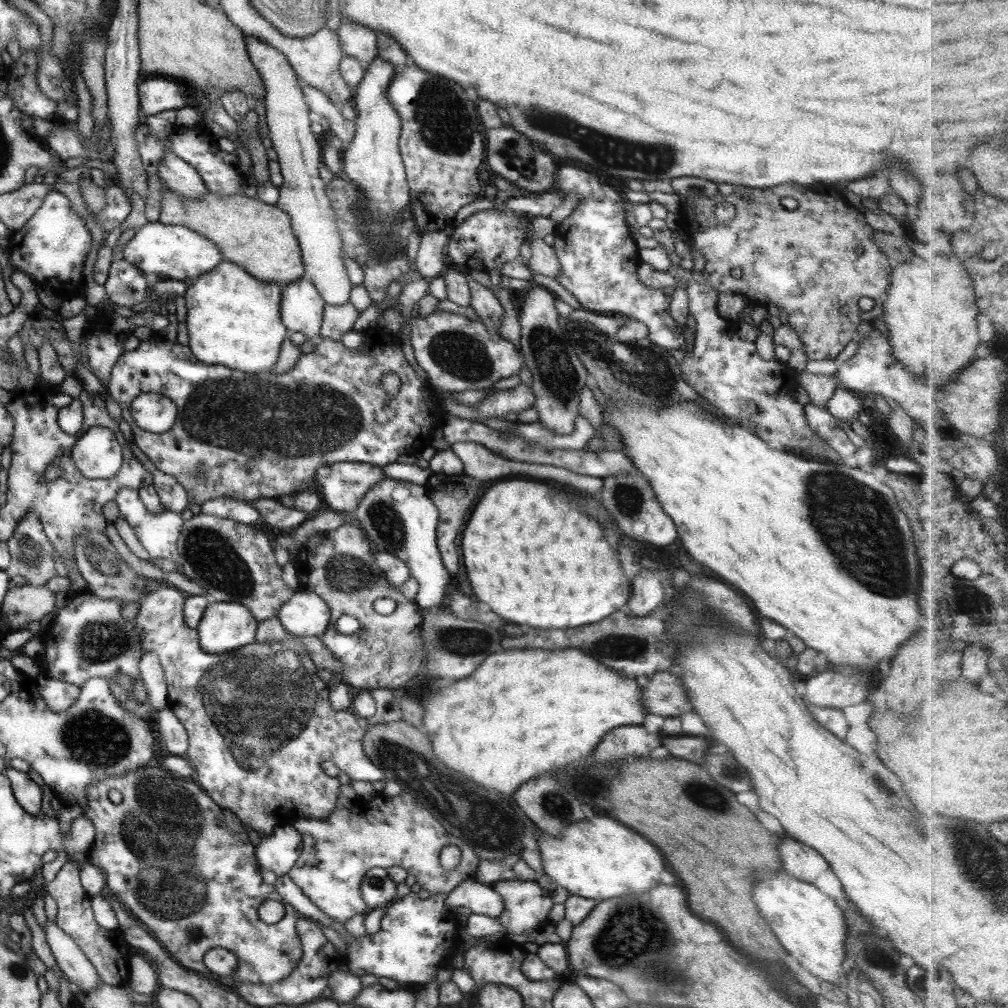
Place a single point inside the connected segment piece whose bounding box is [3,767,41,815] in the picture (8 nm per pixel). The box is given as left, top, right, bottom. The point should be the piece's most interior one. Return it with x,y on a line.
28,795

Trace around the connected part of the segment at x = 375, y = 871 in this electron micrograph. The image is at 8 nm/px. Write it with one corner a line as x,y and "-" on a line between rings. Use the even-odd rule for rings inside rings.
370,868
360,884
360,898
369,909
384,908
390,900
396,898
396,885
386,875
385,868

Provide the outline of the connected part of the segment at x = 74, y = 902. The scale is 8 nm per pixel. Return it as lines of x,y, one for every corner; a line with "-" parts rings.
67,860
56,873
53,880
43,886
45,893
56,904
54,924
79,947
86,959
94,966
101,981
111,986
126,984
130,978
128,962
131,957
131,947
125,942
121,928
105,930
95,922
92,910
89,908
90,897
85,894
80,885
80,867
81,864
77,861

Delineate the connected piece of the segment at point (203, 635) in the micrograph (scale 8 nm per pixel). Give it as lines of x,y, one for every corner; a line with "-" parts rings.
209,601
195,630
198,645
213,654
244,647
255,641
257,624
242,604

